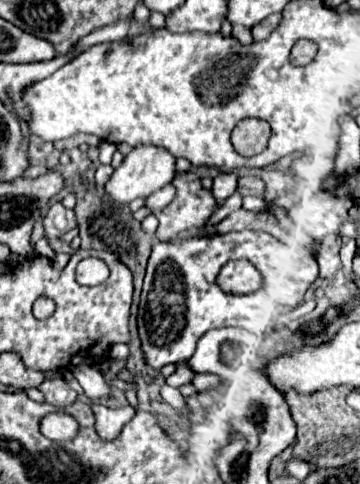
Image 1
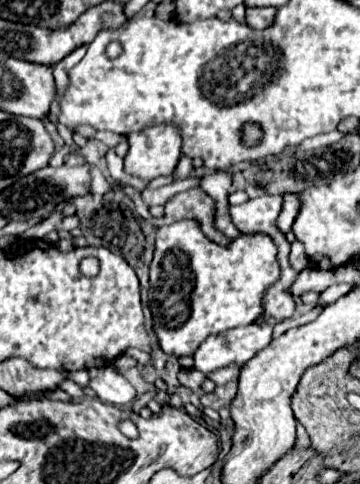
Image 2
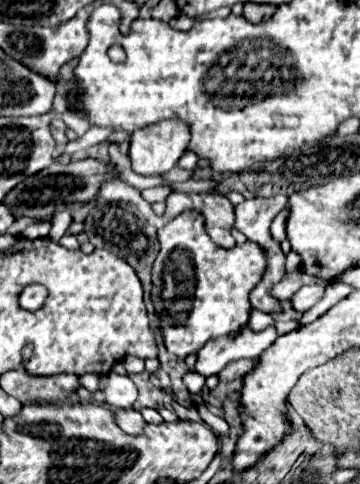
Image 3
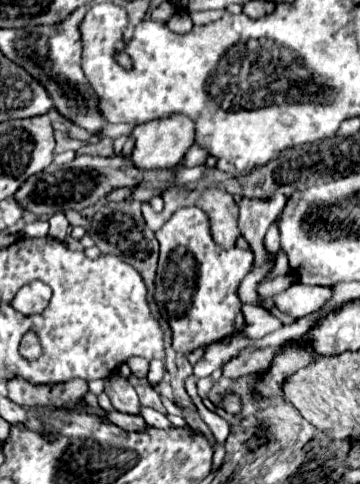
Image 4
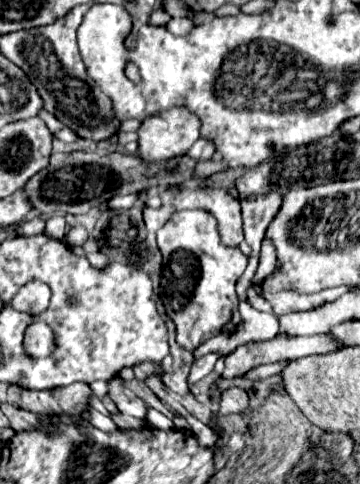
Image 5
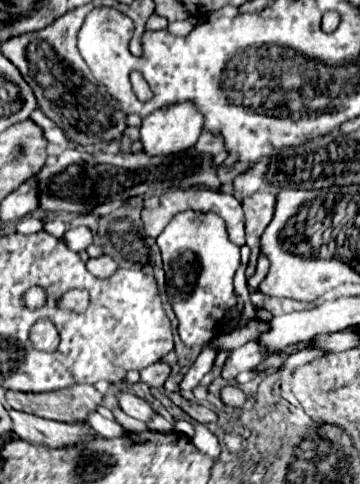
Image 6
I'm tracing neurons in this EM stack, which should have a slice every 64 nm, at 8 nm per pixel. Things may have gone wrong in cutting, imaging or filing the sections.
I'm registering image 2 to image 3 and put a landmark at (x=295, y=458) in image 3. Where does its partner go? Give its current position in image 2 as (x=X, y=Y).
(x=295, y=458)

